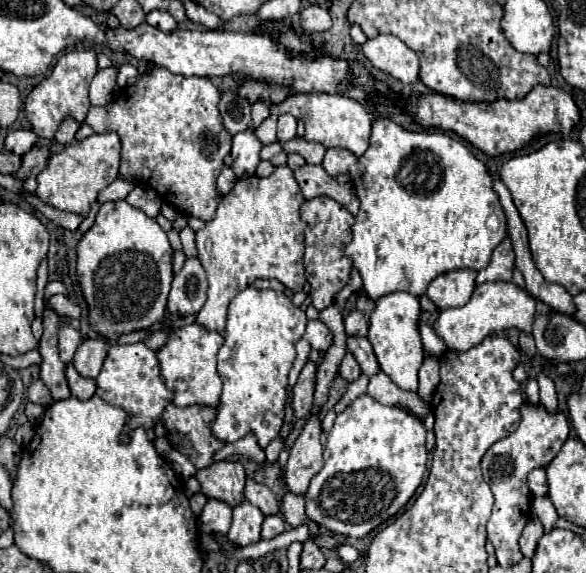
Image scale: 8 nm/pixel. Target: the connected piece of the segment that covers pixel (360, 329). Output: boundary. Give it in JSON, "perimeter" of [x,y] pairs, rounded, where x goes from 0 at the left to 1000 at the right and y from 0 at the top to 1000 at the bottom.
{"perimeter":[[[602,541],[596,551],[589,551],[589,576],[596,586],[626,586],[626,558],[613,541]]]}

